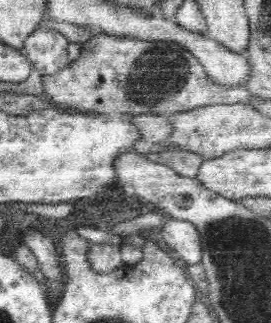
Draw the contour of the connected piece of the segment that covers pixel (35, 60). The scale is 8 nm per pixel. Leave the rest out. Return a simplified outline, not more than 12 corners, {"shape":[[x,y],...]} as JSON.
{"shape":[[39,28],[22,52],[42,76],[69,64],[70,41],[58,31]]}

